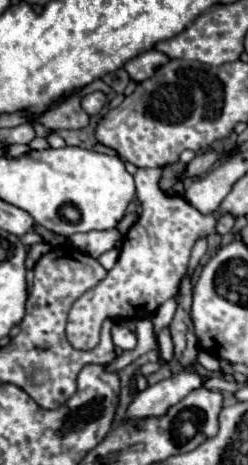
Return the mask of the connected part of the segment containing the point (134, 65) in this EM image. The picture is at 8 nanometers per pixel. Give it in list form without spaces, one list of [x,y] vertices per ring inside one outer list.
[[[150,50],[150,52],[144,52],[142,56],[136,56],[134,60],[130,60],[126,64],[126,70],[128,74],[132,76],[132,80],[136,82],[142,82],[146,78],[150,78],[162,64],[166,64],[170,58],[160,52],[160,50]]]

